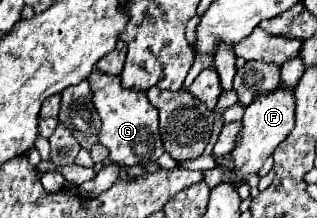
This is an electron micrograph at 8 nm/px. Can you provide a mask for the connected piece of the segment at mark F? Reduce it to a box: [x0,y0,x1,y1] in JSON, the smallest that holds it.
[232,85,296,179]

